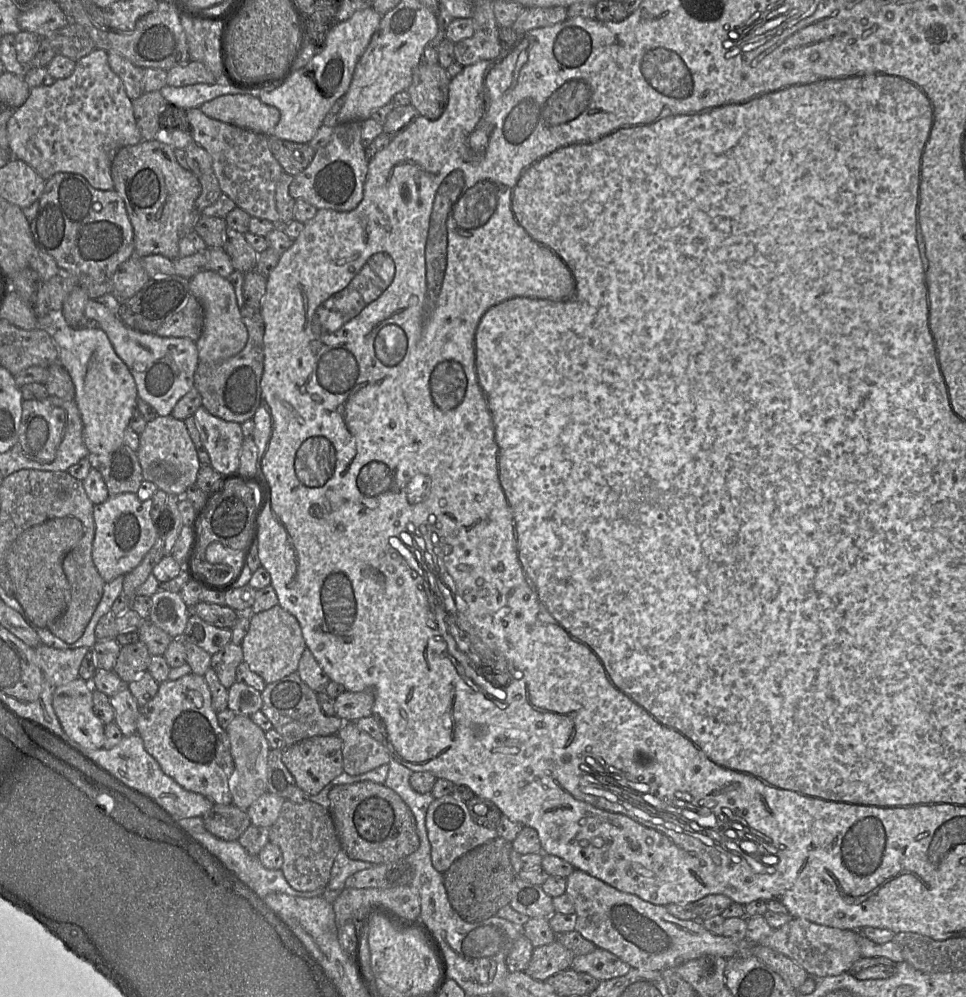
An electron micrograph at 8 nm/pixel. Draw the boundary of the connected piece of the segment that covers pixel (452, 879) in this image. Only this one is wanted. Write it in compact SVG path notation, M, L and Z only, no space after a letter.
M496 837L464 854L442 873L449 904L464 921L474 923L496 916L498 910L510 903L513 894L513 882L517 875L511 864L511 851L511 842Z

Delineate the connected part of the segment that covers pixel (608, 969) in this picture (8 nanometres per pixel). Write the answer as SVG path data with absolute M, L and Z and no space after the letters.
M596 948L589 954L575 956L571 968L604 981L626 975L631 966L607 950Z

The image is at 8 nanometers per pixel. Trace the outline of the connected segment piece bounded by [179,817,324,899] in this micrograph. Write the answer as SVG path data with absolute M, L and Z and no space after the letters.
M201 817L183 818L179 820L179 825L261 899L270 893L284 893L291 896L311 898L321 896L324 892L324 889L316 889L313 891L297 891L293 889L287 883L281 868L278 870L267 869L261 864L258 856L248 854L238 841L225 841L213 836L205 829Z

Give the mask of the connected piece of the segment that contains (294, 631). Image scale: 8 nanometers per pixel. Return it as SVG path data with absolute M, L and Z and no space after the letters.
M280 605L250 614L250 626L241 642L243 662L258 674L266 684L271 684L297 672L306 643L298 620Z

